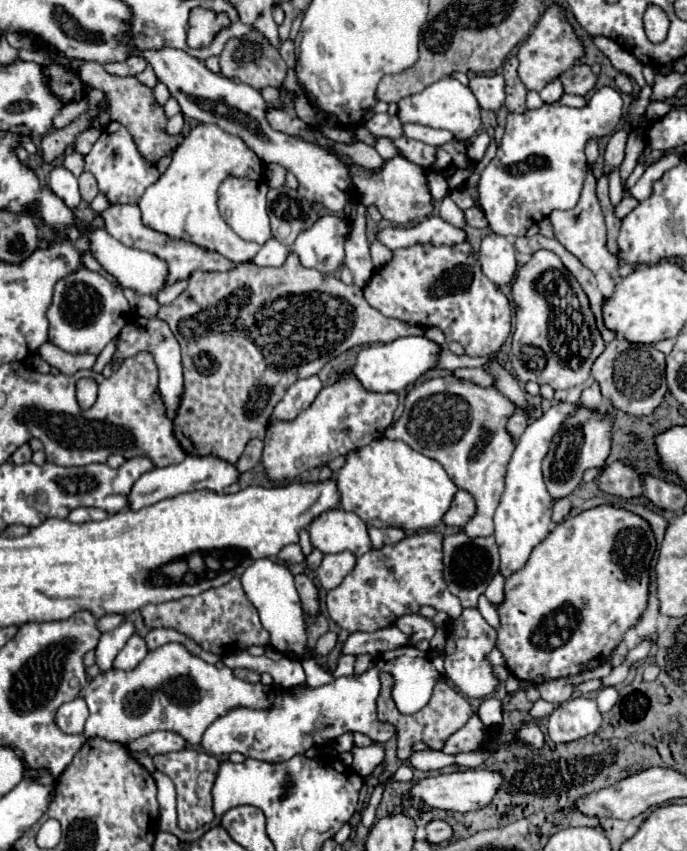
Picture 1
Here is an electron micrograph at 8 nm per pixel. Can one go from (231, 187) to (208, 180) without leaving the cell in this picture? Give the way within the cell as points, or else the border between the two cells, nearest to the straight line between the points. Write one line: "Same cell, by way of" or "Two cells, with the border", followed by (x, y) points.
Two cells, with the border (261, 247), (256, 242), (240, 238), (226, 224), (218, 208), (218, 188), (226, 178), (233, 175), (240, 178), (262, 180)

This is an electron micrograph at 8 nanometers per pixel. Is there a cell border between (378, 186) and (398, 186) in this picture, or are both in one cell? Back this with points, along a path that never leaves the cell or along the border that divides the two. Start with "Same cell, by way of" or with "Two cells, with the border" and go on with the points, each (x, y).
Same cell, by way of (388, 190)

